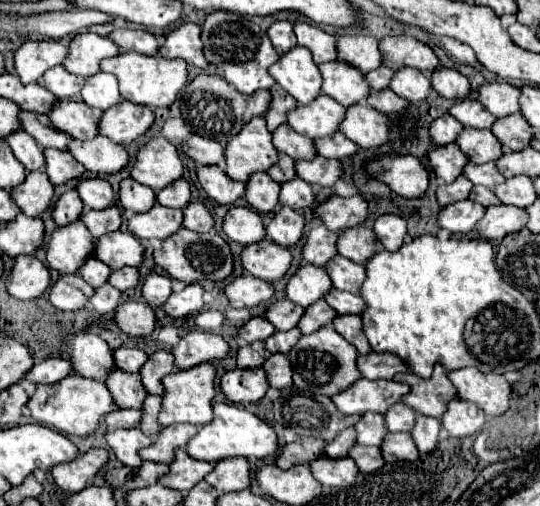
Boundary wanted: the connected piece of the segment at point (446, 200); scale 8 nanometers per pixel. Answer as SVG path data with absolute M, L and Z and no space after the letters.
M459 176L453 184L441 184L437 188L437 200L439 200L441 206L453 204L453 202L459 202L459 200L465 200L465 198L469 198L471 188L473 188L471 180L467 180L465 176Z

